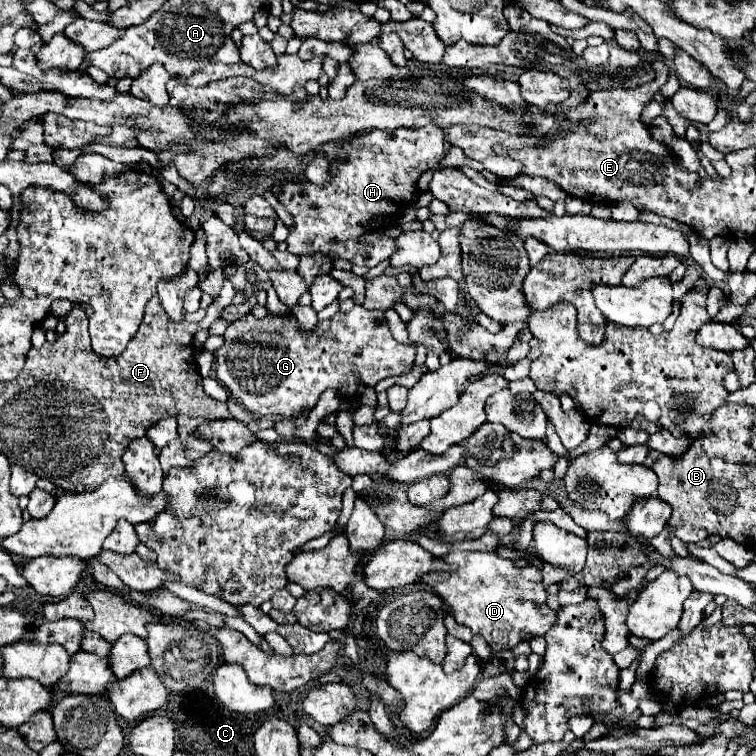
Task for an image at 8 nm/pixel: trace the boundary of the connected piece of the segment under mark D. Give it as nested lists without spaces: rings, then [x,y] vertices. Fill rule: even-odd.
[[[451,551],[441,557],[447,563],[455,563],[457,571],[451,575],[429,573],[419,581],[439,595],[449,615],[473,633],[485,637],[495,649],[511,649],[519,643],[519,637],[529,641],[531,637],[543,637],[555,621],[555,611],[545,603],[545,589],[541,585],[541,571],[537,567],[517,567],[513,559],[505,559],[499,553],[481,551]],[[519,587],[525,587],[523,591]],[[543,593],[543,597],[539,595]]]

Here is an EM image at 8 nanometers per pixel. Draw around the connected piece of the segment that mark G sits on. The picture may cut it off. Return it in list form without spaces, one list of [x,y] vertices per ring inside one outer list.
[[[355,305],[349,313],[337,313],[337,315],[335,315],[333,319],[329,319],[329,321],[319,321],[317,327],[315,327],[313,331],[309,331],[309,333],[299,331],[299,329],[295,327],[293,317],[265,315],[263,319],[255,319],[255,317],[249,313],[249,315],[243,315],[243,317],[239,317],[239,319],[235,319],[235,321],[227,327],[227,331],[225,331],[223,337],[225,337],[225,345],[223,345],[221,349],[215,351],[215,361],[217,361],[217,365],[215,365],[215,375],[217,375],[217,379],[231,391],[231,395],[233,395],[247,411],[251,411],[251,413],[255,413],[255,415],[273,415],[273,413],[295,415],[295,413],[301,411],[301,409],[313,409],[313,407],[317,405],[317,401],[319,401],[319,395],[321,395],[323,391],[327,391],[327,389],[340,391],[339,394],[345,399],[354,399],[357,397],[358,387],[357,381],[355,381],[355,371],[363,377],[364,384],[375,387],[381,379],[385,379],[385,377],[389,377],[389,375],[403,375],[403,373],[407,373],[407,371],[413,367],[413,361],[415,361],[415,347],[397,343],[397,341],[393,339],[385,315],[383,315],[381,311],[367,311],[367,309],[363,309],[361,305]]]

